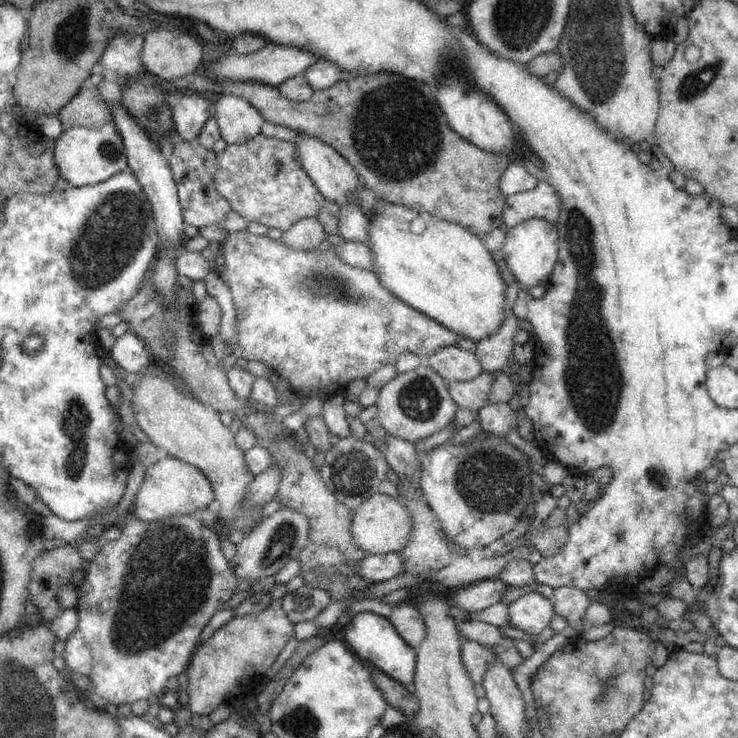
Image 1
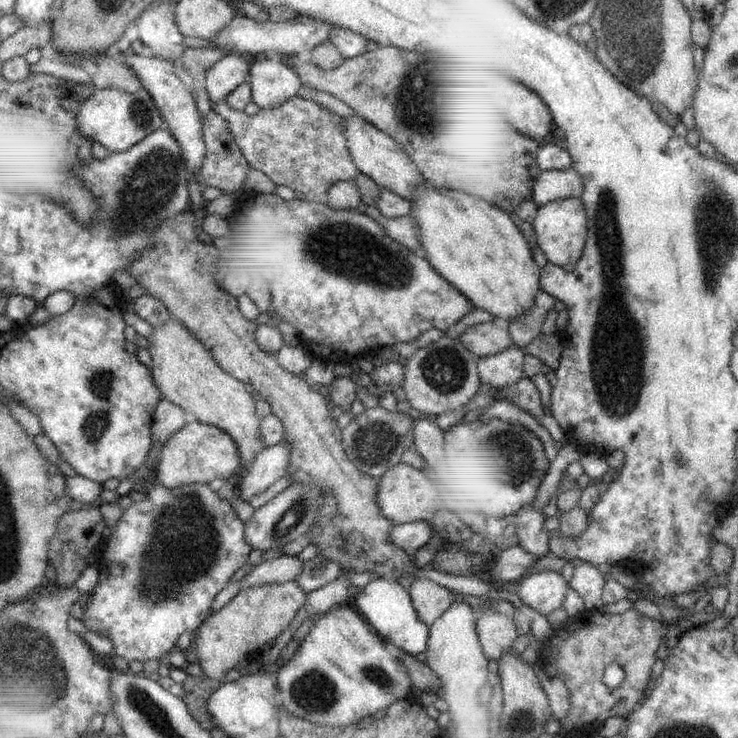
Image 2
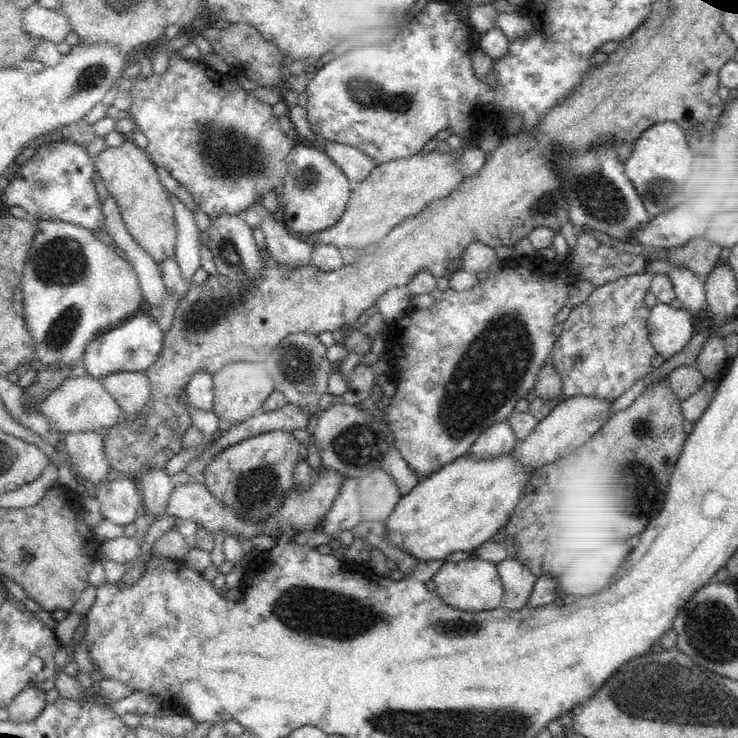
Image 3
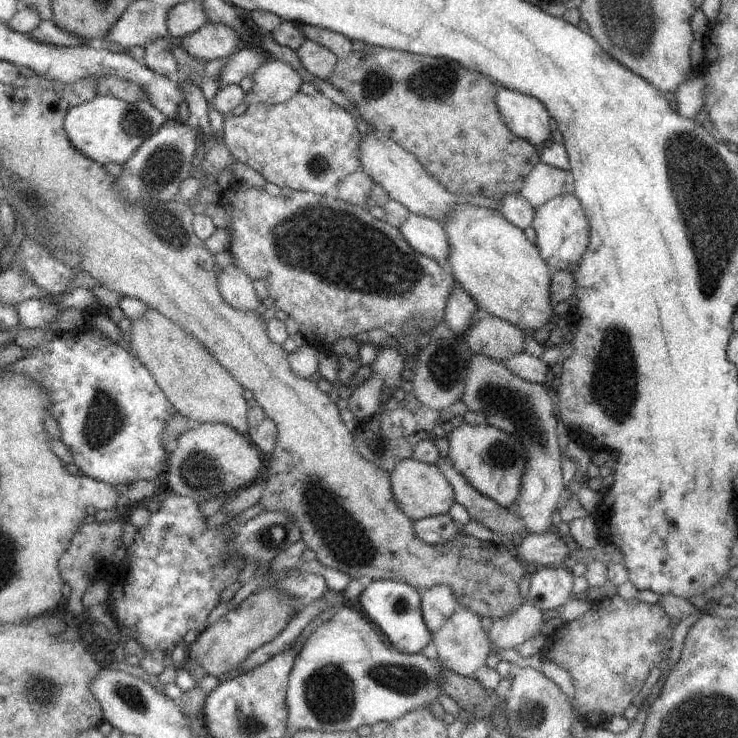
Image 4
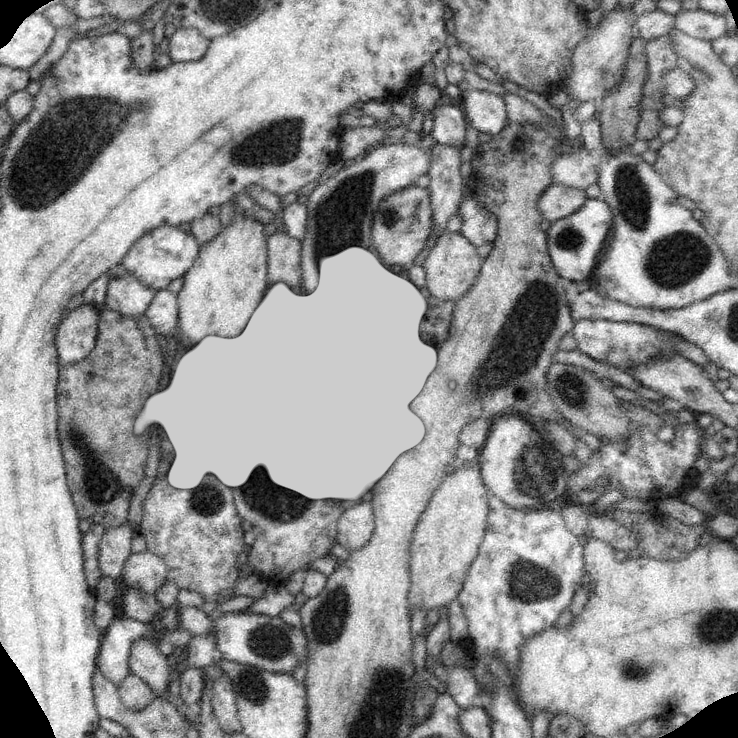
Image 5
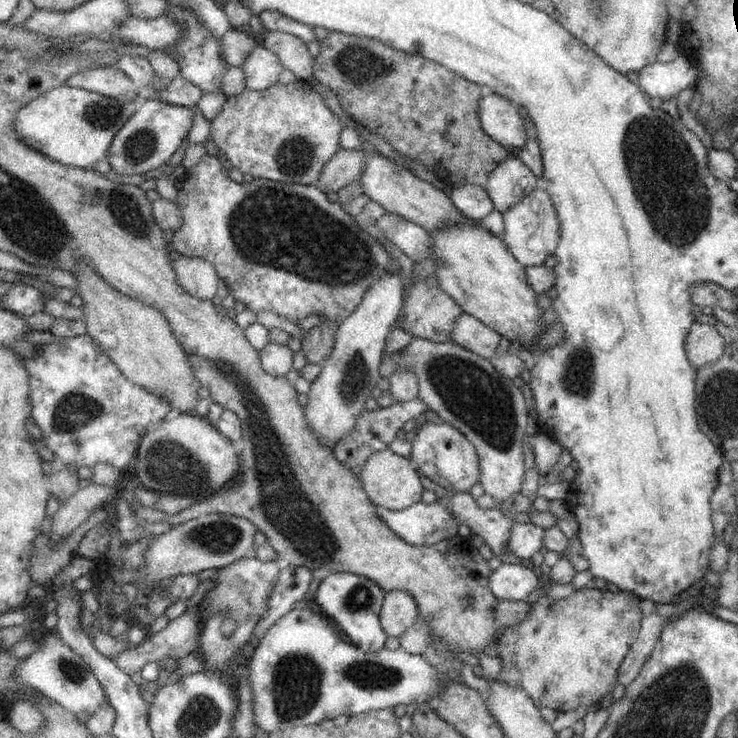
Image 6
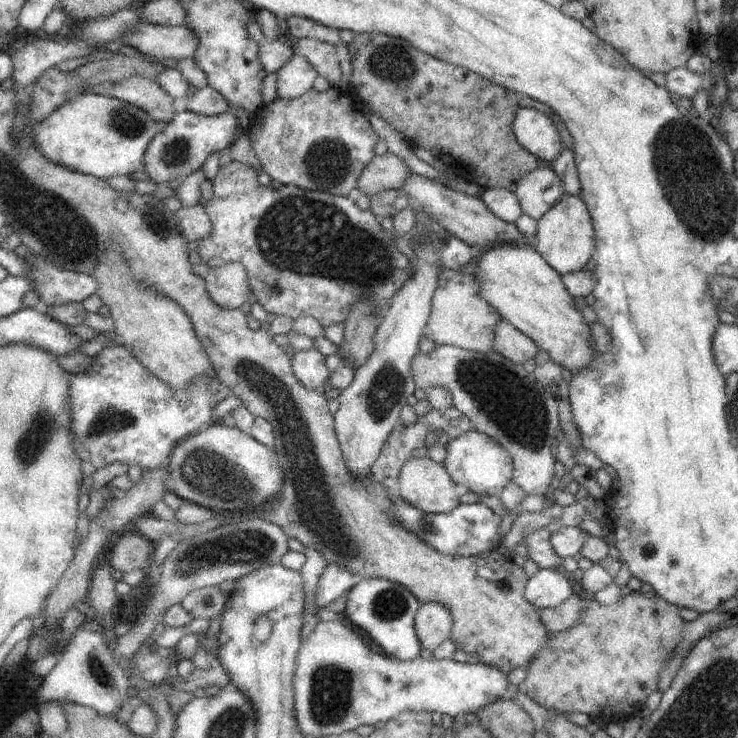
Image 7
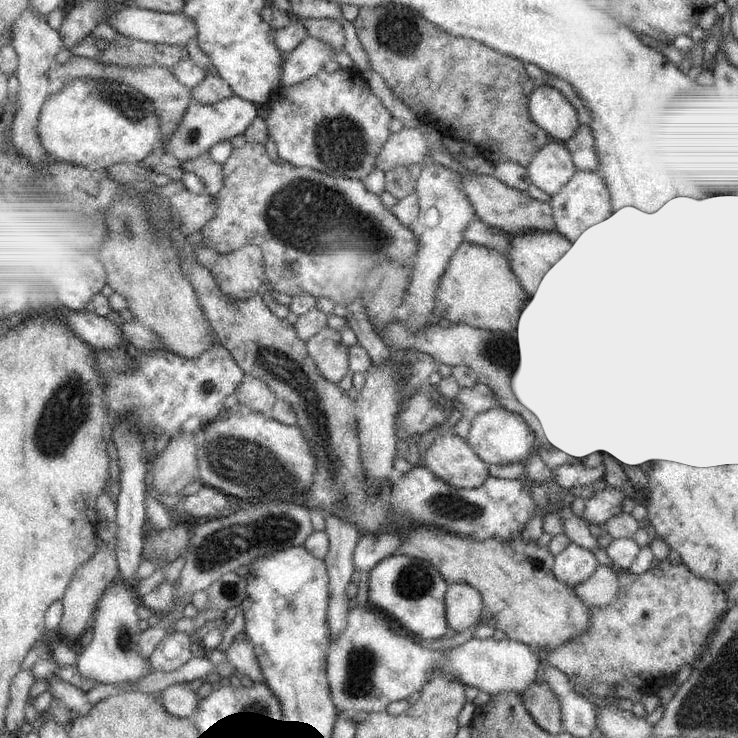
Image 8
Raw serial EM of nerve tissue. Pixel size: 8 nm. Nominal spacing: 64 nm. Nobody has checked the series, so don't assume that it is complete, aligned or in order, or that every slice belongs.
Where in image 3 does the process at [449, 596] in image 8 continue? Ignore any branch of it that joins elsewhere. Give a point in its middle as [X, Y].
[131, 389]

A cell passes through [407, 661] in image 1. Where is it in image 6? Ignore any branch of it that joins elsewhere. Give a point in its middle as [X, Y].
[354, 602]

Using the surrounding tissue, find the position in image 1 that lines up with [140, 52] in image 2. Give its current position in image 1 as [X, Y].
[106, 91]

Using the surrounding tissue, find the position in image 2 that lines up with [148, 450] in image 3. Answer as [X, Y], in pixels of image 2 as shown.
[487, 574]

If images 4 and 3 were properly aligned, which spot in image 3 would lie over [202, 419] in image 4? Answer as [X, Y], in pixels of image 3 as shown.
[355, 195]

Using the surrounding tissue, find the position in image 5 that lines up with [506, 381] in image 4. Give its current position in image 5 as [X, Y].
[319, 241]

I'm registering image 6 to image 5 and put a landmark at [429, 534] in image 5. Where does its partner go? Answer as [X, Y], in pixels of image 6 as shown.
[161, 341]

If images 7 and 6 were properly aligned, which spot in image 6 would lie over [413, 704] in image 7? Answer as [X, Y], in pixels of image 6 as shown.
[376, 697]

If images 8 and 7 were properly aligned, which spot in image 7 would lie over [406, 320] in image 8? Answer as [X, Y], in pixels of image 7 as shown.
[387, 341]

